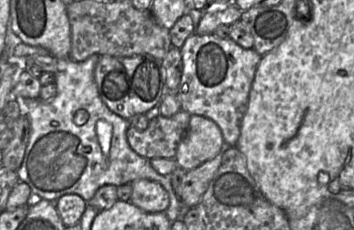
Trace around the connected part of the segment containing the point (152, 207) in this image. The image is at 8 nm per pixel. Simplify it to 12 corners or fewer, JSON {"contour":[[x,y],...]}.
{"contour":[[148,179],[132,183],[130,202],[148,213],[165,212],[166,189]]}

